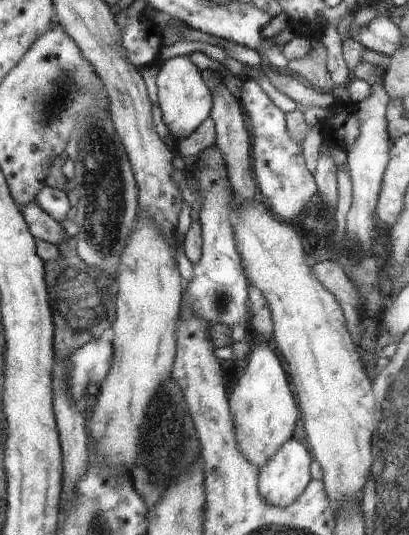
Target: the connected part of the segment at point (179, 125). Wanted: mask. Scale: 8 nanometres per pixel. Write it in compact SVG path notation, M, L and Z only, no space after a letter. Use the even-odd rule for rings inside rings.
M189 55L165 59L157 75L158 106L169 135L181 141L195 132L199 125L210 116L213 108L212 93L201 71L189 59Z

